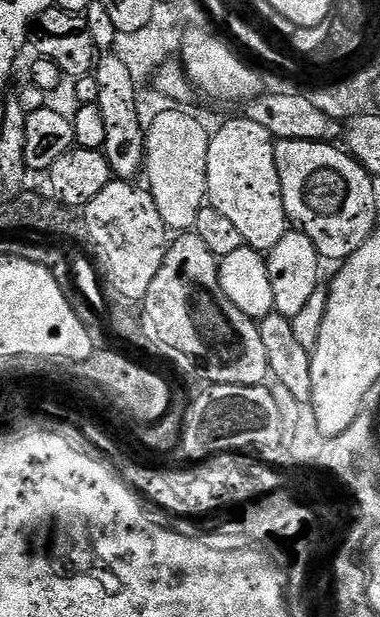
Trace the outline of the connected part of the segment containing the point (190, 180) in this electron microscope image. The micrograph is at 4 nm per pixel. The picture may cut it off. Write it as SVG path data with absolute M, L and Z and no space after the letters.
M171 108L160 112L156 120L148 123L146 132L146 164L144 167L145 185L150 191L151 199L156 204L164 224L174 232L193 231L196 224L196 212L207 205L206 177L208 176L208 144L211 131L205 130L190 114L185 114L185 109Z

